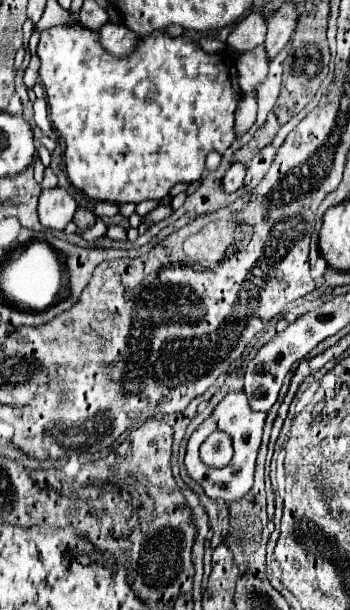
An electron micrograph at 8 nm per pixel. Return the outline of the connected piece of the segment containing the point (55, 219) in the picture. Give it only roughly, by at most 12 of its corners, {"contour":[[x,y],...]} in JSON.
{"contour":[[64,187],[42,191],[38,217],[62,231],[78,203]]}

